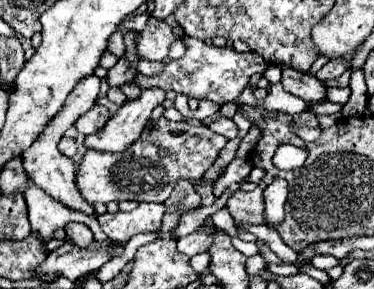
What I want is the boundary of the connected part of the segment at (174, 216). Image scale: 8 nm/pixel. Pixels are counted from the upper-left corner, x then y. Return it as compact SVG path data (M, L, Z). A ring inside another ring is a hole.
M180 181L180 185L176 185L176 193L172 193L172 197L166 201L166 215L162 221L162 237L170 237L174 233L174 229L178 227L180 215L192 209L198 209L200 203L200 195L194 191L190 181Z

